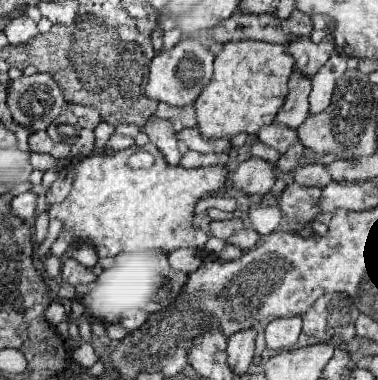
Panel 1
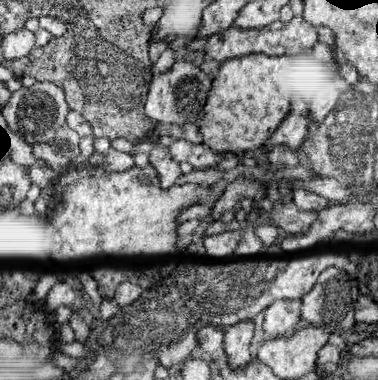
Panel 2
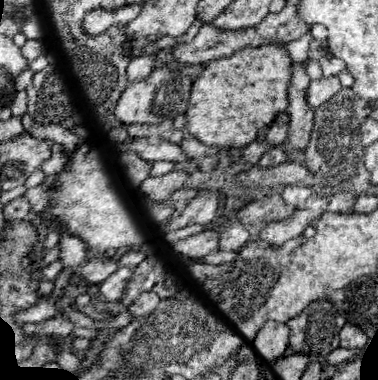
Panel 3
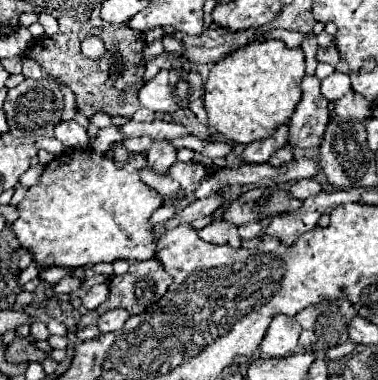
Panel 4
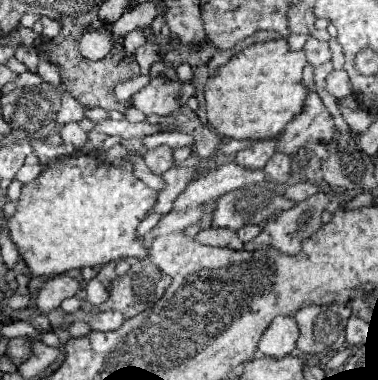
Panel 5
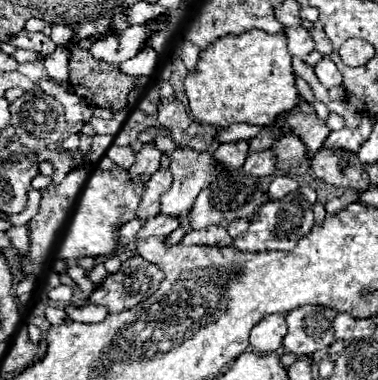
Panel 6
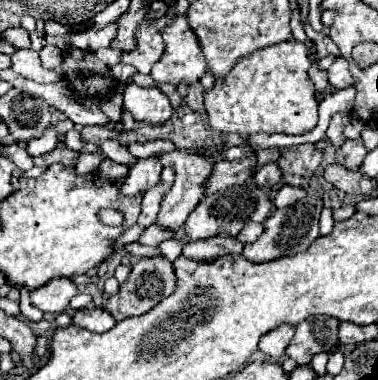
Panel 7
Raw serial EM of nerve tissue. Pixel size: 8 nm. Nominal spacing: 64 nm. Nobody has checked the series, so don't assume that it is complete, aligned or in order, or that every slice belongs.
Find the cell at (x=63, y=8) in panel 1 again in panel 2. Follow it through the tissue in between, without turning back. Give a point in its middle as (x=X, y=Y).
(x=58, y=29)

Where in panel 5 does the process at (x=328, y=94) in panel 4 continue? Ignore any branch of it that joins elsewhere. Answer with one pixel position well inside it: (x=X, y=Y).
(x=337, y=83)

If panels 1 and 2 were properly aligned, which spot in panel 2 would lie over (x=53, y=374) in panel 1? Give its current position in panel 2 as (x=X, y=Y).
(x=53, y=362)

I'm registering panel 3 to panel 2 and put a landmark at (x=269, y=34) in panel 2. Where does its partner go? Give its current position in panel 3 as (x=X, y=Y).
(x=258, y=29)

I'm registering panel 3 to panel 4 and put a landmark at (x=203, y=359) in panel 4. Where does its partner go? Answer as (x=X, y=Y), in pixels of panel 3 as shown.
(x=216, y=351)

